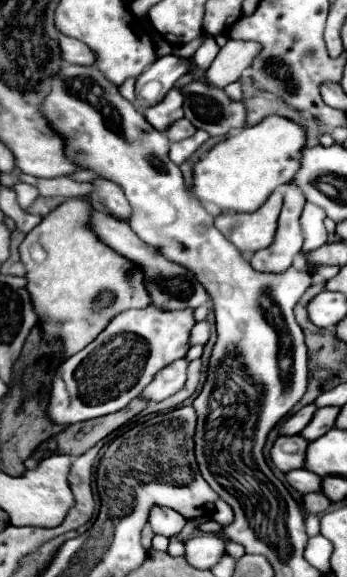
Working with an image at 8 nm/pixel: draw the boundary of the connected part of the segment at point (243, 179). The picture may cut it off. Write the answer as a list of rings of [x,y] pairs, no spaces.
[[[279,115],[265,117],[253,127],[219,141],[203,159],[193,165],[191,193],[201,203],[213,203],[223,213],[251,213],[283,183],[291,181],[299,169],[301,149],[305,147],[305,131]]]

